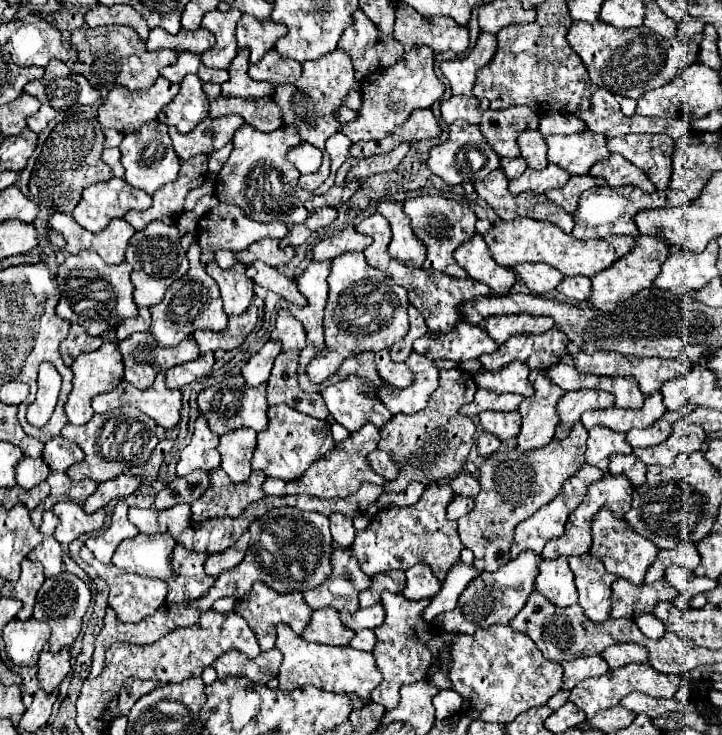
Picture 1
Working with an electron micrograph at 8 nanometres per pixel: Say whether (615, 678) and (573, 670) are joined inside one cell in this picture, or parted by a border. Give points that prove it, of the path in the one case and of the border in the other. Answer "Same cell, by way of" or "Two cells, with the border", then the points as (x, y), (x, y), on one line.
Two cells, with the border (570, 692), (572, 689), (574, 689), (574, 687), (578, 686), (578, 683), (584, 681), (584, 679), (601, 677), (602, 675), (605, 675), (610, 669)

